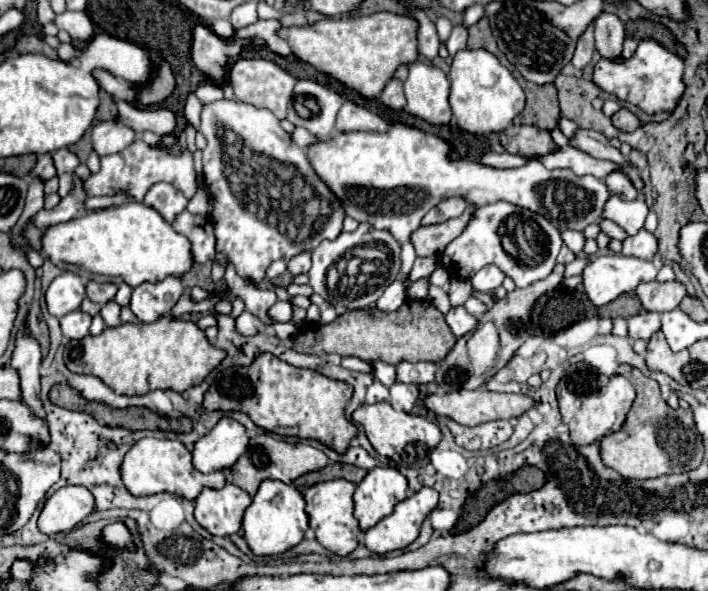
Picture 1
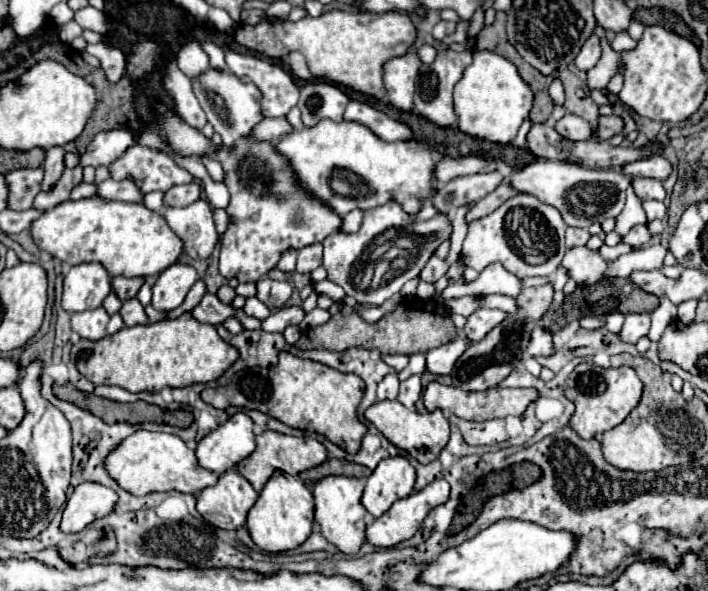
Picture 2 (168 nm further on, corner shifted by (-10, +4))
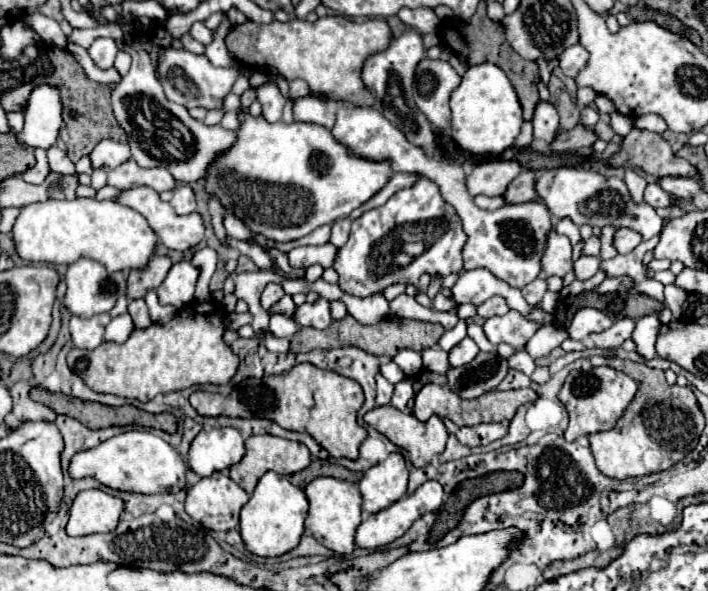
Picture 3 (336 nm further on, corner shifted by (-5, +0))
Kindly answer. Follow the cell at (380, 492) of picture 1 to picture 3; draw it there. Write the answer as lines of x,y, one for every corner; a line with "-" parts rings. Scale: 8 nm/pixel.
399,452
389,454
387,460
369,468
359,482
363,504
367,514
377,514
395,504
407,492
407,468

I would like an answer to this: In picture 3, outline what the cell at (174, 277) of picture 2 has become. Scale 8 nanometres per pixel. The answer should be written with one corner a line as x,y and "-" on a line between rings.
183,260
183,262
173,264
167,278
157,288
159,304
161,306
171,304
175,308
183,308
185,304
193,302
197,276
199,276
199,270
191,262

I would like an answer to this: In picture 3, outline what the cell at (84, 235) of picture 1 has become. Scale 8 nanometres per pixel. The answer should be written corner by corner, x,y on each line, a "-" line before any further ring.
93,198
45,200
21,208
11,232
17,252
29,262
73,264
81,256
101,262
109,272
145,268
159,244
147,220
119,202
99,202

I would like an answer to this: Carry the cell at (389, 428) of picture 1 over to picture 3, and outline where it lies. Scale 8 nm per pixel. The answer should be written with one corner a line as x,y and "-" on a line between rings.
375,406
373,410
369,410
363,420
375,428
379,434
387,436
395,446
403,448
409,452
411,462
415,468
423,468
431,462
433,456
441,454
445,450
445,442
447,442
447,428
443,424
443,420
439,416
431,416
427,422
419,422
413,414
405,414
393,406

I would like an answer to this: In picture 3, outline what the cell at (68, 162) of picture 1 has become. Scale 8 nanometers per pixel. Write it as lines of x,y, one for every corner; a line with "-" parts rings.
101,140
97,148
93,148
89,158
91,158
93,168
105,168
105,172
109,172
131,158
131,148
127,142

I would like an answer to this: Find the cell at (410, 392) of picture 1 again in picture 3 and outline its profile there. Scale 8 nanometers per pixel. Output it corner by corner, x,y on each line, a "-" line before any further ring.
409,378
401,380
395,384
395,394
391,398
391,406
395,406
397,410
405,410
407,408
407,402
413,400
415,392
413,392
413,384

